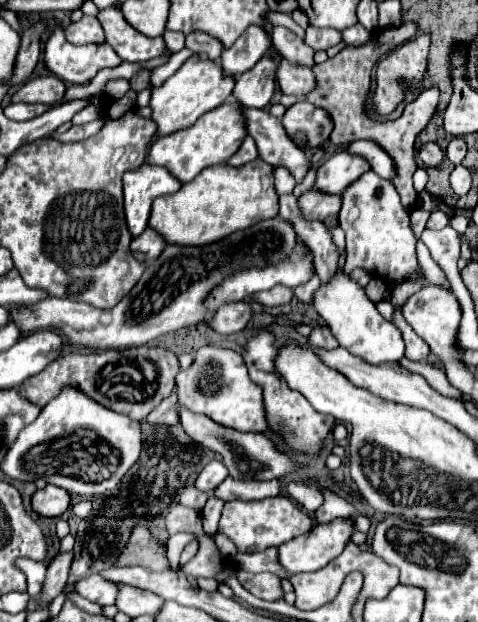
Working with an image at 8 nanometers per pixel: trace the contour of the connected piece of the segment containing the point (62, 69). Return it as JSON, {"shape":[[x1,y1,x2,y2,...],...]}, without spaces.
{"shape":[[56,23,44,43,44,67,68,83,86,83,100,69,120,65,120,57,108,49,108,43,76,47,66,41,64,25]]}

